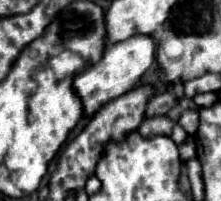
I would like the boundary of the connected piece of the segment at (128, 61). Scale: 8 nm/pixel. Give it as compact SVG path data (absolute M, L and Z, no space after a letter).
M136 34L128 40L122 40L118 44L108 46L104 50L104 56L74 80L74 92L78 94L78 98L82 102L82 114L86 118L90 118L104 104L108 104L110 100L126 94L128 90L132 90L140 82L142 74L150 68L152 60L154 60L154 50L156 50L154 38L152 36L142 36L142 34Z

